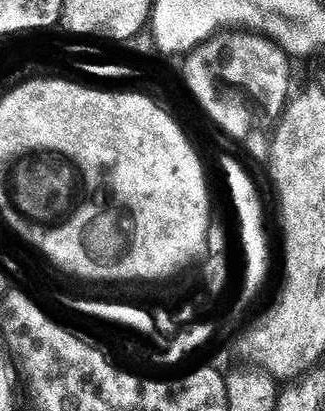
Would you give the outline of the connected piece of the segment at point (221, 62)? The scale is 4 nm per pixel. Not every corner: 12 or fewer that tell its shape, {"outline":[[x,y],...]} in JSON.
{"outline":[[235,28],[199,43],[181,75],[198,94],[224,78],[282,118],[292,59],[266,34]]}

